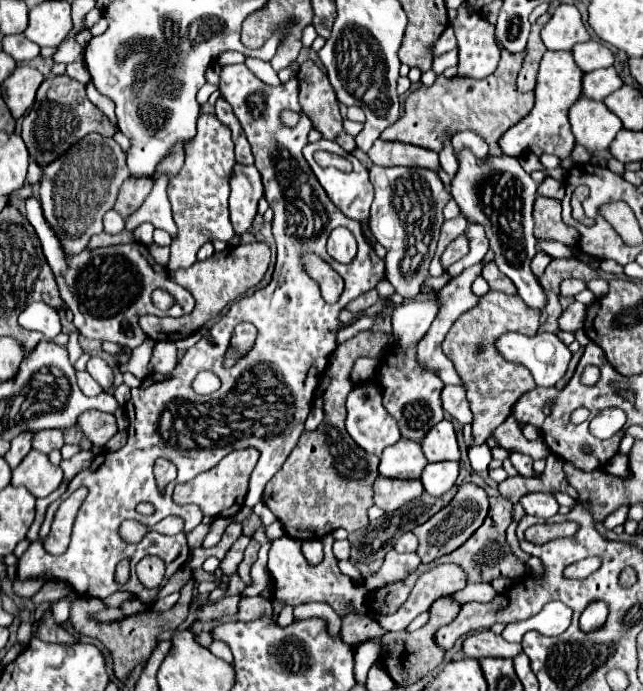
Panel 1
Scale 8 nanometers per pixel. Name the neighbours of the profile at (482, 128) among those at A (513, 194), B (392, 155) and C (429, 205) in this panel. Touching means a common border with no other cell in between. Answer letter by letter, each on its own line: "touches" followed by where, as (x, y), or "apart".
A: touches (495, 155)
B: touches (409, 143)
C: apart

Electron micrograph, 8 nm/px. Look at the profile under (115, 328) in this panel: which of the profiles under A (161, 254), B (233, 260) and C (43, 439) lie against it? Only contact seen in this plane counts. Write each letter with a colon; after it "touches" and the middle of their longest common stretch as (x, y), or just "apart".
A: touches (153, 258)
B: touches (141, 327)
C: apart

